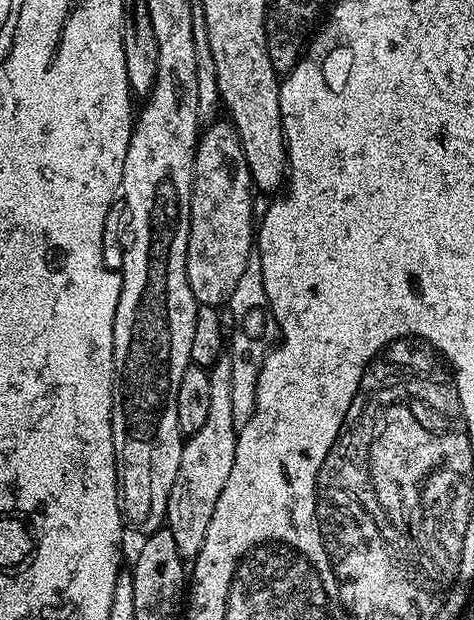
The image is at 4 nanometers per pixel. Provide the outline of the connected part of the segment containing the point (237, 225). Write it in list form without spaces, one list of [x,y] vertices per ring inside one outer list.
[[[220,119],[209,123],[196,142],[186,250],[186,278],[197,305],[215,309],[227,305],[230,294],[234,294],[246,271],[246,262],[254,254],[252,175],[246,166],[246,154],[236,127],[227,119]]]

